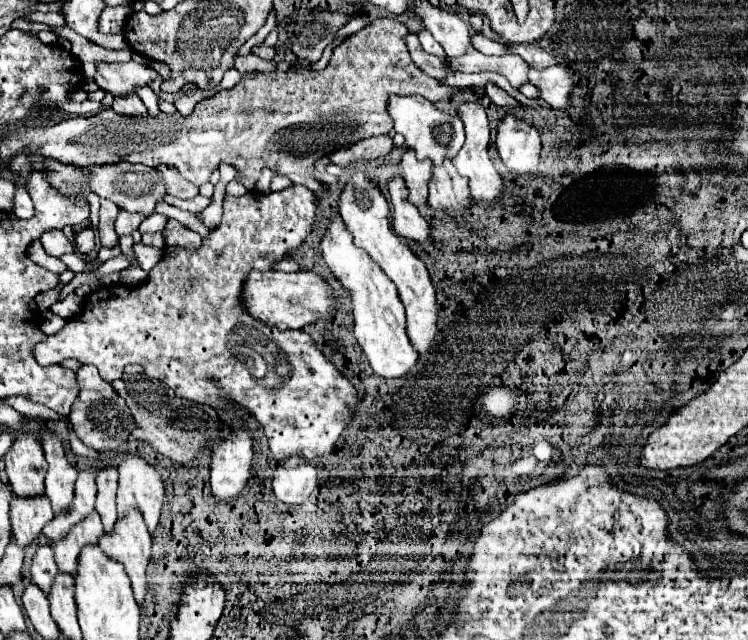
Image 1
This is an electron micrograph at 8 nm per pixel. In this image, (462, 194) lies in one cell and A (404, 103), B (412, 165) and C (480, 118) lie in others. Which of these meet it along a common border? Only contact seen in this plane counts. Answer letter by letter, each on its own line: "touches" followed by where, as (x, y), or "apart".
A: touches (443, 161)
B: touches (427, 185)
C: touches (464, 176)

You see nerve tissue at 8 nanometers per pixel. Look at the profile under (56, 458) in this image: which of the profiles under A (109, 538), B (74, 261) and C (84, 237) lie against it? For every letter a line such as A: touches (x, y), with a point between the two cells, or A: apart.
A: apart
B: apart
C: apart

